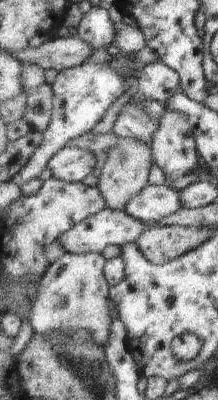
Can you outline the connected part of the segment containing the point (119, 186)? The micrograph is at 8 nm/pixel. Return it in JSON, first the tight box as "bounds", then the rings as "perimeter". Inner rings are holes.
{"bounds":[98,138,155,210],"perimeter":[[[120,138],[116,148],[110,148],[108,162],[103,167],[98,186],[108,202],[108,209],[125,210],[128,203],[150,184],[150,168],[155,161],[152,145],[136,138]]]}

